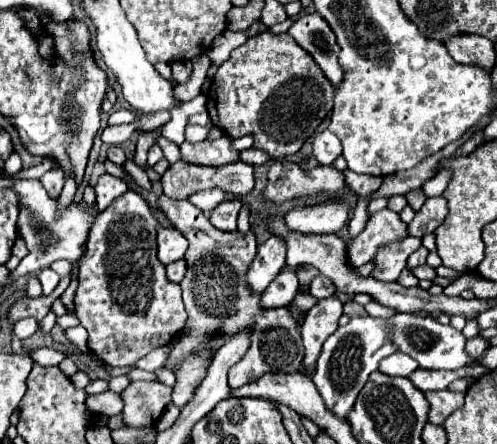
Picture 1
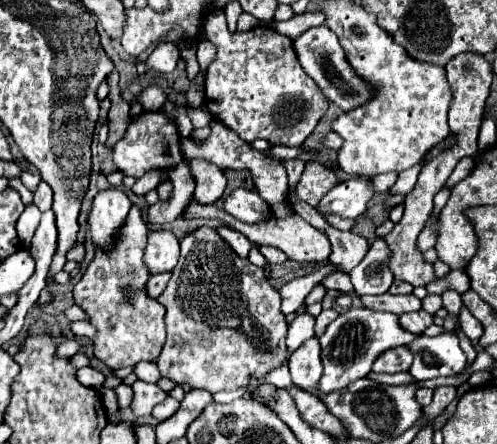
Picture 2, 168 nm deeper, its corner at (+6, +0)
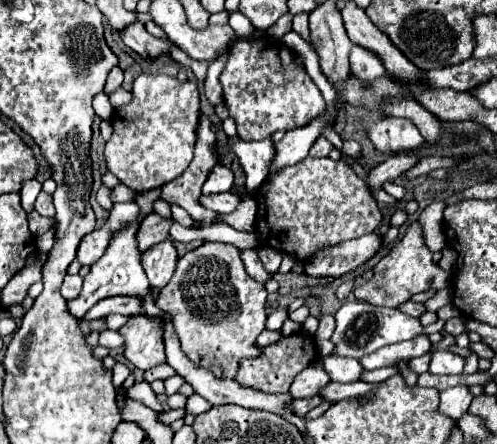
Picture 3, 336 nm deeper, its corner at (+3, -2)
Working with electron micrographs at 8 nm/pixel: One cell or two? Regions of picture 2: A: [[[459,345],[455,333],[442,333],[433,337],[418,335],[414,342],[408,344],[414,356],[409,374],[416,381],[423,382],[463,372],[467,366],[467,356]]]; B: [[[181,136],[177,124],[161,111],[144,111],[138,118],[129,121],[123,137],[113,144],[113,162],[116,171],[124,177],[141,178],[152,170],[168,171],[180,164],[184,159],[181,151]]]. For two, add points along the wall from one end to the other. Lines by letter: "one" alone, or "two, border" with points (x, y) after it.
A: one
B: one

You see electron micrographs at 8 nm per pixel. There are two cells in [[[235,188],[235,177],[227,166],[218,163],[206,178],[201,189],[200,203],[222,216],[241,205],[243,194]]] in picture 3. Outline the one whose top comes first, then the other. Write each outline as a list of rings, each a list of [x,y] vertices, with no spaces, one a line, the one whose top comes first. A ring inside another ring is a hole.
[[[218,163],[206,178],[201,189],[201,195],[209,196],[234,190],[235,177],[227,166]]]
[[[234,189],[220,194],[209,196],[201,195],[200,203],[212,211],[219,212],[222,216],[233,212],[241,205],[243,194]]]

